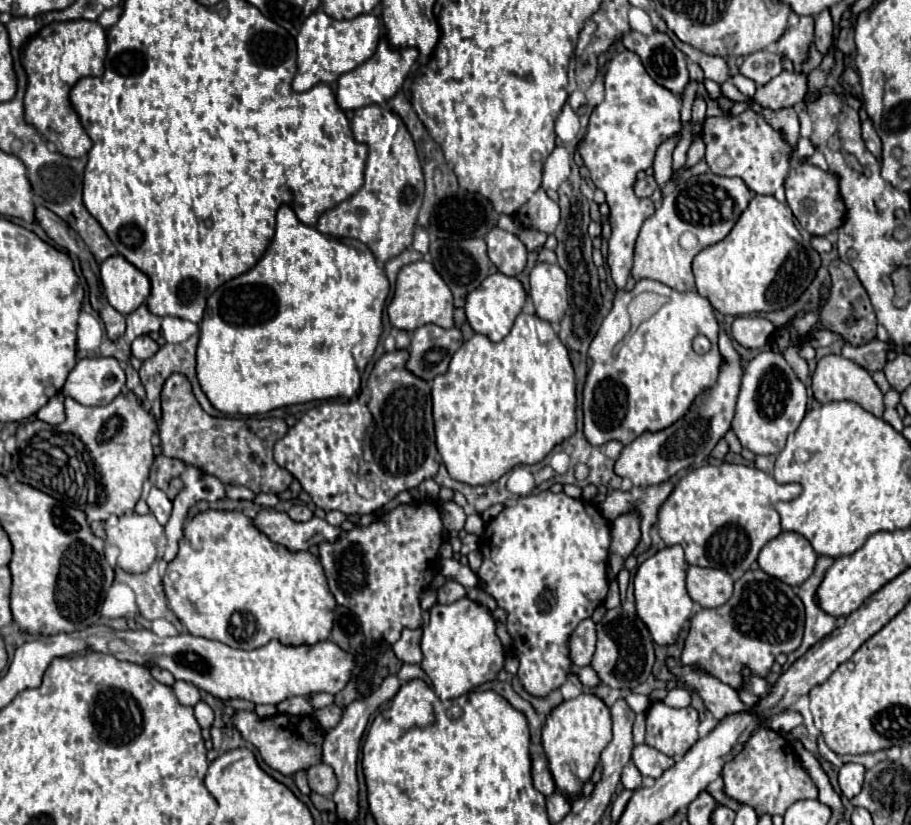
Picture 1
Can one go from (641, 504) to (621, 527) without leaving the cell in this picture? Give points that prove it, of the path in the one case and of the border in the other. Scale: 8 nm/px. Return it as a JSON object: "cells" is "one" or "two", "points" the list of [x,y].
{"cells":"two","points":[[610,524],[624,514],[636,513],[639,516],[641,538],[634,553]]}

